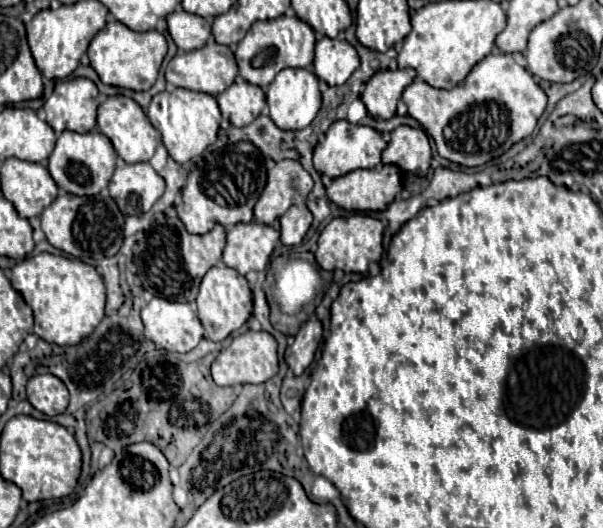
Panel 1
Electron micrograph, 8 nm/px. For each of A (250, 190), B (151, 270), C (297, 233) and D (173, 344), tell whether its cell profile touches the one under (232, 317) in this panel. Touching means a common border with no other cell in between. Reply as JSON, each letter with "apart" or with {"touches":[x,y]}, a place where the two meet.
{"A":"apart","B":{"touches":[201,281]},"C":"apart","D":{"touches":[200,322]}}

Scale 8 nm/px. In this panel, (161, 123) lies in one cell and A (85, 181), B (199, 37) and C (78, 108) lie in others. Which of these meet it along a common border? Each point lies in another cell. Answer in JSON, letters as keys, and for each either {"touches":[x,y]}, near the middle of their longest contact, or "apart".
{"A":"apart","B":"apart","C":"apart"}

